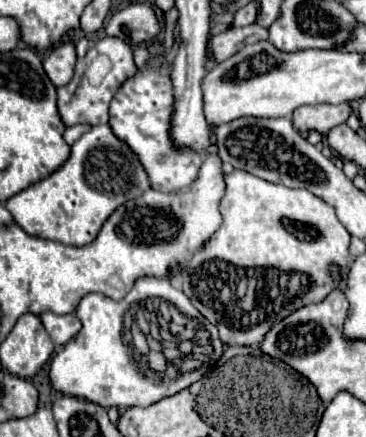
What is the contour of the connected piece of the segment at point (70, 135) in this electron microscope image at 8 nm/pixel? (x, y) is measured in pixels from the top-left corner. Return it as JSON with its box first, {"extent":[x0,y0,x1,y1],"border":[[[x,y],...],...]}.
{"extent":[64,124,90,144],"border":[[[76,124],[76,126],[68,126],[66,130],[64,130],[64,142],[68,142],[68,144],[74,144],[86,130],[90,130],[90,126],[82,126],[82,124]]]}

